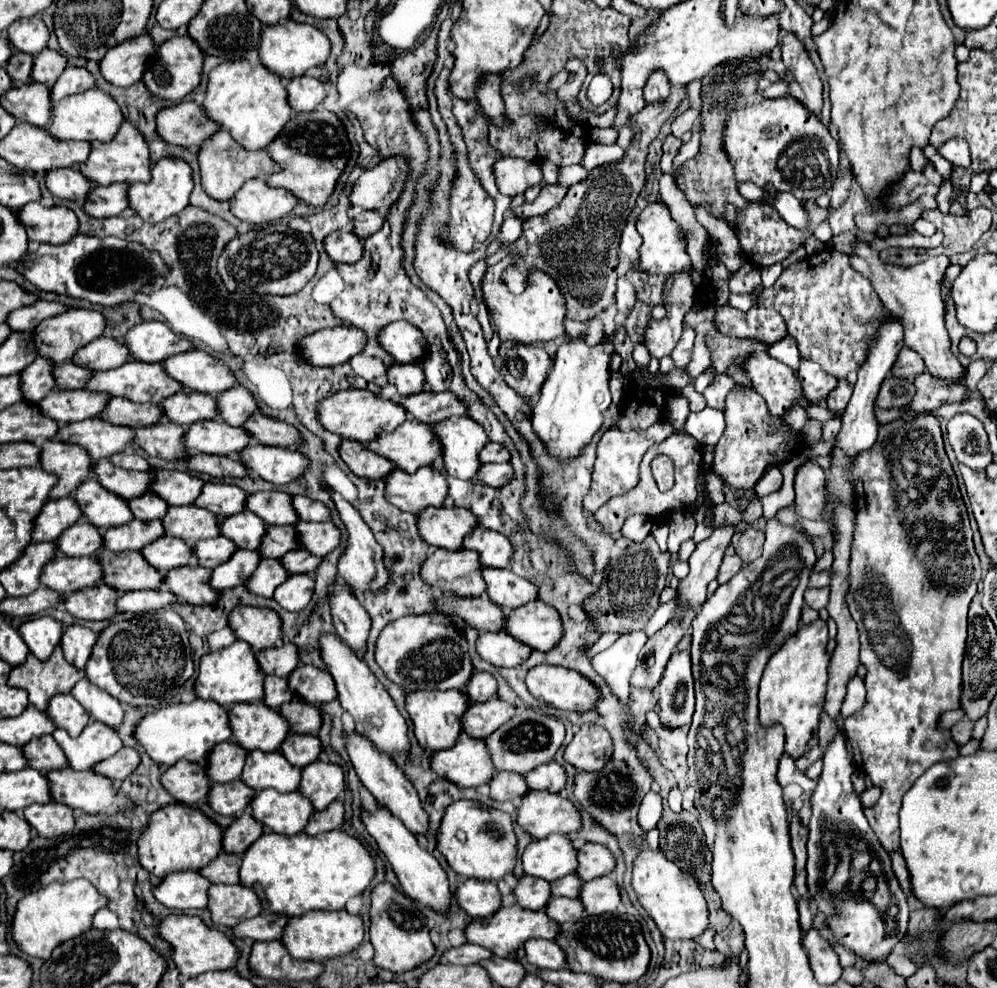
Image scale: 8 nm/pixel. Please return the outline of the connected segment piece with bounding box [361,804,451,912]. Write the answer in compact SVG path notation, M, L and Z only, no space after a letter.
M377 804L375 810L367 810L367 808L361 808L361 822L365 824L367 832L375 838L379 850L385 854L385 858L391 862L399 882L401 882L401 888L403 892L433 908L435 912L445 912L449 910L449 902L451 902L451 890L449 890L449 880L447 880L447 874L445 870L439 866L439 862L425 850L419 846L417 838L405 828L405 824L395 818L385 806Z

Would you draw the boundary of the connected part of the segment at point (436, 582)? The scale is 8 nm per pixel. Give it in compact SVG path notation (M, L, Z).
M437 548L433 554L427 556L427 560L423 560L421 564L421 578L429 584L429 586L437 586L443 592L455 592L459 596L481 596L485 592L485 584L483 578L479 578L479 558L477 552L471 550L445 550L445 548Z

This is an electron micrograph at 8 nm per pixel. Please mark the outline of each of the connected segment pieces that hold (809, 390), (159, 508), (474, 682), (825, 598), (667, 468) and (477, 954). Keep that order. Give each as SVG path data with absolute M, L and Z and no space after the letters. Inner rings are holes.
M801 360L799 382L803 384L803 398L807 398L813 404L827 400L829 392L837 386L835 376L827 376L823 370L819 370L819 364L811 360Z
M145 492L141 496L135 496L135 498L127 500L127 506L133 512L133 516L139 518L139 520L161 518L163 512L167 512L167 508L169 508L169 504L163 498L155 496L153 492Z
M475 672L465 686L465 694L469 696L471 702L485 702L489 698L495 698L495 688L497 688L497 682L491 674Z
M819 588L819 590L807 590L805 594L805 604L813 610L825 608L829 602L829 588Z
M657 456L651 462L651 472L653 472L653 478L661 492L673 488L673 468L671 468L671 460L667 460L667 456Z
M463 944L459 948L445 950L441 956L441 962L467 966L467 964L479 964L479 960L485 960L485 958L491 958L491 952L487 952L487 948L479 948L475 944Z

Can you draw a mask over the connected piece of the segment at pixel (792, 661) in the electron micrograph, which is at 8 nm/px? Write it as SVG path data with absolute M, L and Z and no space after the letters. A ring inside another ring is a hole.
M815 620L801 626L765 666L759 688L759 722L765 728L773 724L781 724L785 728L785 754L793 760L807 754L819 742L819 714L825 702L829 660L827 624L823 620Z

